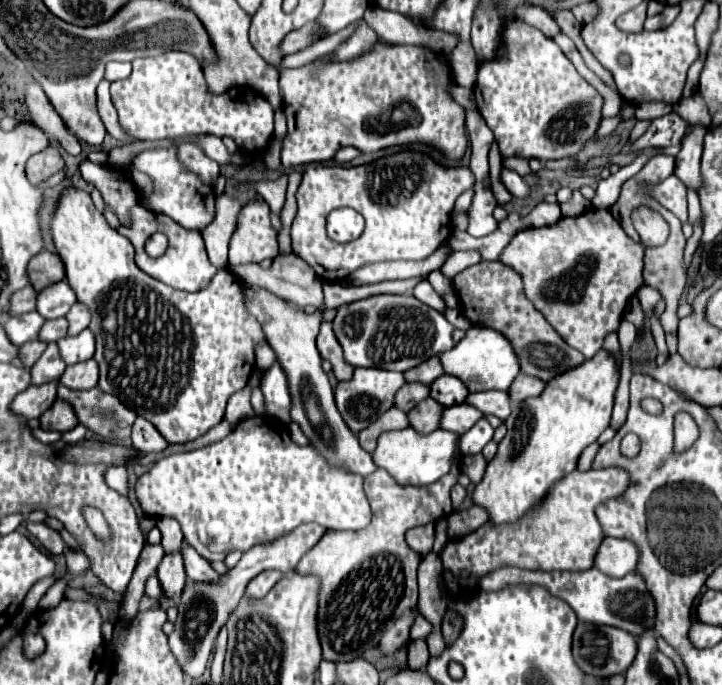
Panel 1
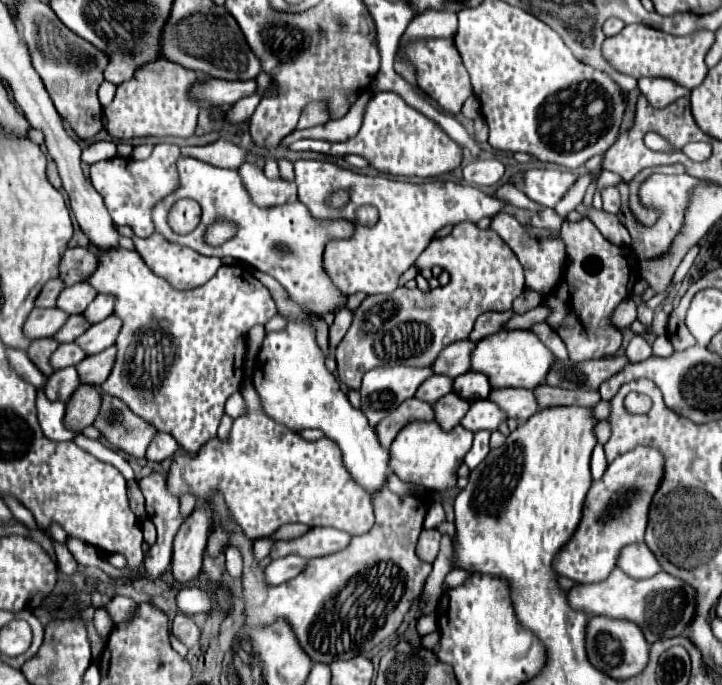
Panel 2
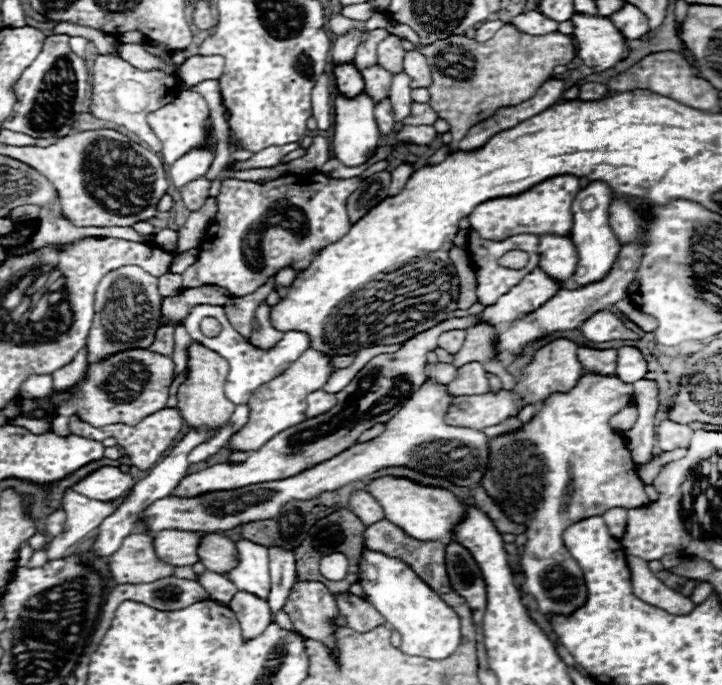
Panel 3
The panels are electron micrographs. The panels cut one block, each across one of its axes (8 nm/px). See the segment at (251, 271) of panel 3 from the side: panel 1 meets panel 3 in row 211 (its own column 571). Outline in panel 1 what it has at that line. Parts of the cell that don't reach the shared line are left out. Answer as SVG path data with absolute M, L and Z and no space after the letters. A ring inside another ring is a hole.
M590 208L576 218L560 218L552 226L520 230L502 252L500 260L512 266L524 280L524 292L544 314L550 326L586 358L594 358L602 350L604 338L618 332L628 300L644 284L642 280L644 248L630 240L618 220L608 210Z

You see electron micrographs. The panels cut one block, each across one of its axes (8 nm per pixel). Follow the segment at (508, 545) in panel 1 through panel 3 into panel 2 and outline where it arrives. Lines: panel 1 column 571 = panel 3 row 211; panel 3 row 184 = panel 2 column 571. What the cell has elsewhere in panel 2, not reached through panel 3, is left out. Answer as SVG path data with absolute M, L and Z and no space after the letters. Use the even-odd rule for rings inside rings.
M638 446L638 448L618 456L612 464L608 464L606 474L598 482L592 482L592 486L586 494L584 508L582 508L582 522L578 524L578 530L574 530L574 538L570 538L570 542L566 542L566 546L556 554L554 570L558 574L568 576L574 582L582 582L582 584L600 582L602 578L606 578L612 572L612 568L616 566L616 558L618 558L620 550L626 544L636 544L636 542L644 540L650 500L652 500L654 492L658 490L662 472L664 472L664 458L658 450L654 450L650 446Z

